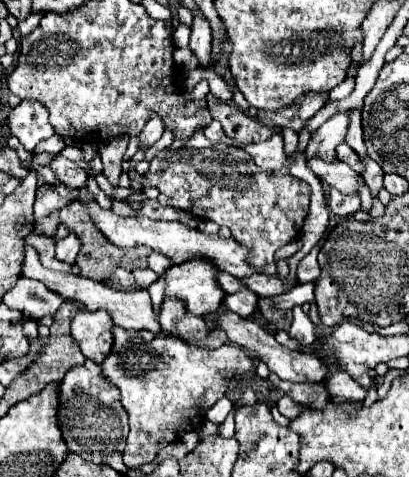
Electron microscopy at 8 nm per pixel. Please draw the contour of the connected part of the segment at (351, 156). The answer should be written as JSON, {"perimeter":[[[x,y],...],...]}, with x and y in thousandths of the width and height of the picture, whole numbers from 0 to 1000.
{"perimeter":[[[846,300],[826,304],[822,321],[826,321],[826,333],[831,333],[831,338],[841,338],[841,342],[851,342],[866,358],[875,358],[875,363],[885,363],[885,358],[890,358],[885,333],[880,333],[880,329],[875,329],[875,321],[870,321],[866,312],[856,312]]]}

